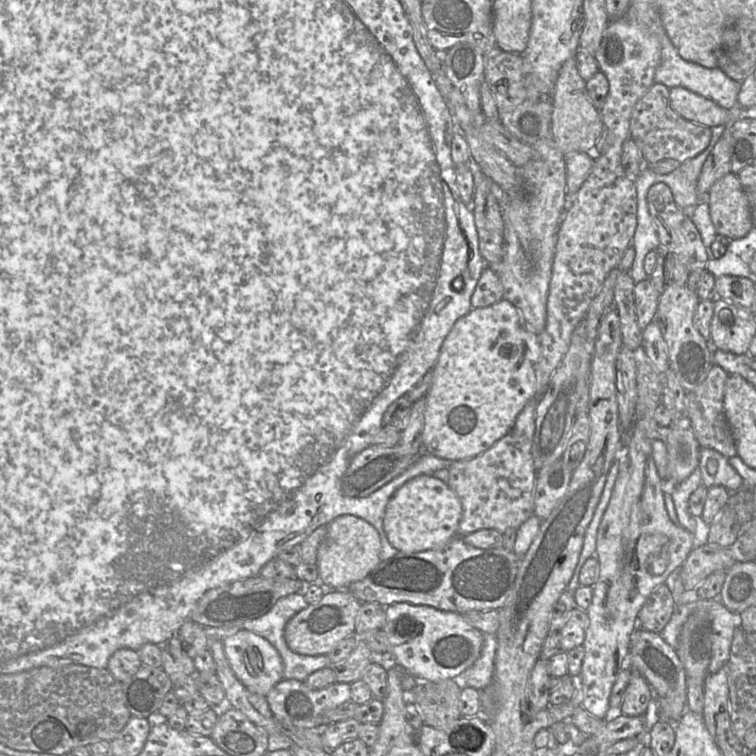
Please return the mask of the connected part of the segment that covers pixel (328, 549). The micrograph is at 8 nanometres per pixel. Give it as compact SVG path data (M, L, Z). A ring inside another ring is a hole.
M340 515L326 524L328 532L317 551L317 567L324 588L346 590L349 585L365 578L380 562L381 541L377 530L366 520L354 515Z

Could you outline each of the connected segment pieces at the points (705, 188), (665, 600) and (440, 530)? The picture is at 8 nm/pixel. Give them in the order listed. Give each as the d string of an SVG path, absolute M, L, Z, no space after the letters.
M727 127L703 165L697 182L699 196L707 200L714 183L729 172L731 172L731 132Z
M666 583L656 587L638 615L638 627L660 633L670 621L675 609L672 593Z
M422 474L396 490L386 505L383 526L389 542L398 551L420 552L440 548L455 538L462 514L462 503L448 484Z

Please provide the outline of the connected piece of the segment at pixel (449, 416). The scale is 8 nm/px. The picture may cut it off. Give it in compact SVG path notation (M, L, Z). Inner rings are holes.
M501 299L487 307L474 308L459 318L447 335L439 357L433 368L431 388L425 397L424 428L422 432L422 449L425 453L449 460L460 461L480 455L488 450L495 442L508 434L513 428L516 418L526 403L537 393L536 370L541 358L539 334L525 328L523 316L519 308L506 299Z

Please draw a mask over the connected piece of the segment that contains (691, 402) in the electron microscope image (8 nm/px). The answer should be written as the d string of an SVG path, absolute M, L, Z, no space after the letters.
M713 365L706 379L694 390L686 393L685 406L700 447L714 449L731 458L737 455L737 449L724 411L724 390L728 376L722 367Z

